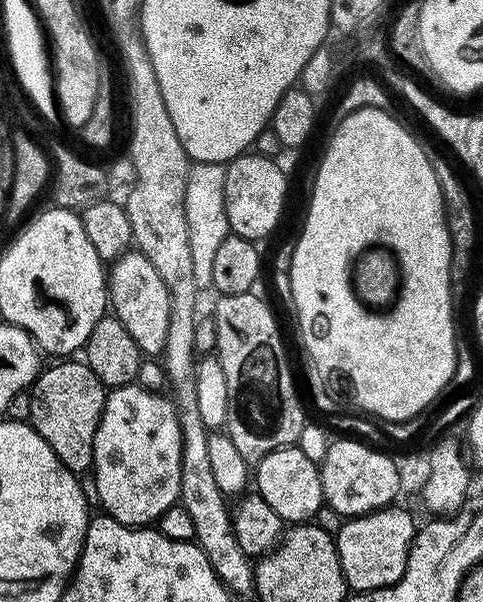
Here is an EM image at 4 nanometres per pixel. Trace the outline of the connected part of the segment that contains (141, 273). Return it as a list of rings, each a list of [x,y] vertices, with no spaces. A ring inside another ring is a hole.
[[[127,250],[109,265],[108,300],[113,315],[118,317],[124,330],[128,330],[140,351],[144,354],[163,351],[170,321],[170,295],[164,282],[160,282],[160,274],[156,274],[152,262],[148,262],[142,252]]]

